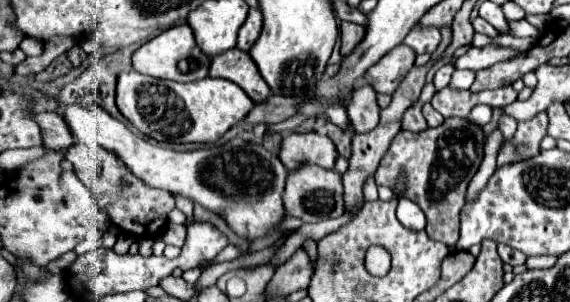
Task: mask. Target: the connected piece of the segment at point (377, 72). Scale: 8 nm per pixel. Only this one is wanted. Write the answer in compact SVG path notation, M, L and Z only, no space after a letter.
M400 44L392 48L384 58L380 58L378 64L374 64L366 72L366 80L376 88L376 92L394 94L402 78L414 66L414 60L416 60L416 52L410 46Z

